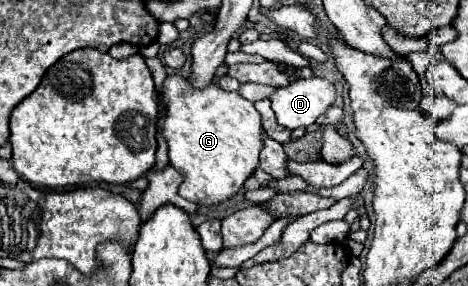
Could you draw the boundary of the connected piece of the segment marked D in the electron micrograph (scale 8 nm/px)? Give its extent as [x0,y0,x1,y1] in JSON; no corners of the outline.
[271,78,335,130]

